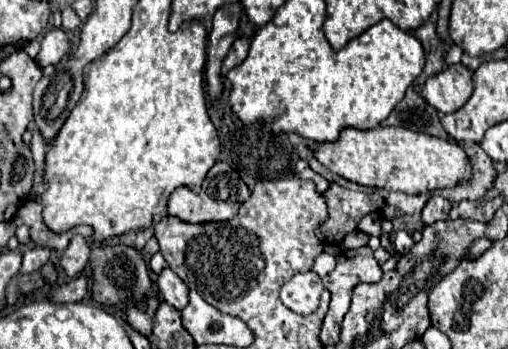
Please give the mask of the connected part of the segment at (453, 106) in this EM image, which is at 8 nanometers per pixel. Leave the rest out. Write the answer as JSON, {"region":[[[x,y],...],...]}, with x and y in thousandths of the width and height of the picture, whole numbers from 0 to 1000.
{"region":[[[894,183],[839,229],[831,281],[862,321],[890,327],[921,292],[929,258],[929,206],[909,183]]]}

